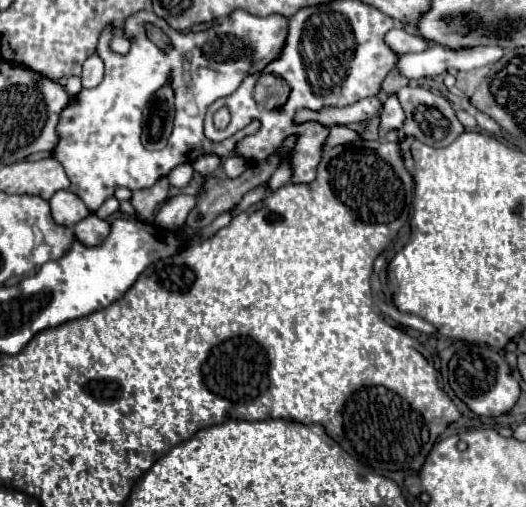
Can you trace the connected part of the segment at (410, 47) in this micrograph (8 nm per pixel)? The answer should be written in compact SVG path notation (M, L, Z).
M402 25L392 27L386 37L384 37L386 45L396 53L396 55L404 55L404 53L416 53L416 51L424 51L428 47L428 43L420 37L414 35L410 31L406 31Z

